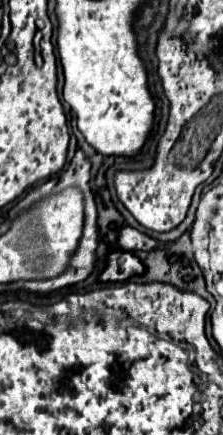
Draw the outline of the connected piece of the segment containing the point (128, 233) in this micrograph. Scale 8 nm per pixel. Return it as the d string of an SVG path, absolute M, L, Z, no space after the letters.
M125 226L119 234L119 244L123 250L129 250L129 252L137 252L137 250L143 250L143 252L151 252L151 250L157 250L159 248L159 242L131 226Z

